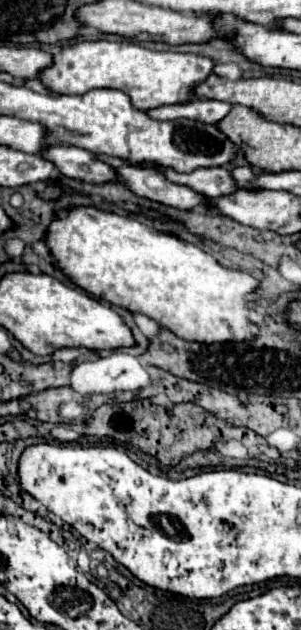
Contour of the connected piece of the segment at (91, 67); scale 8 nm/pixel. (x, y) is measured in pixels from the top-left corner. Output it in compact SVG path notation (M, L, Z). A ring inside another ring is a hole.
M82 41L62 47L54 55L50 67L38 73L44 87L56 93L82 95L90 89L108 87L126 93L134 109L148 111L160 105L186 103L192 97L192 89L212 73L214 61L192 53L174 51L150 51L130 41Z

